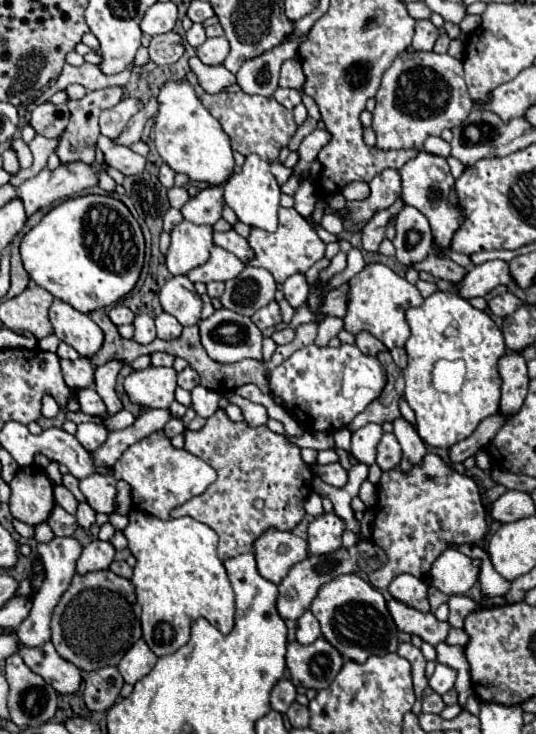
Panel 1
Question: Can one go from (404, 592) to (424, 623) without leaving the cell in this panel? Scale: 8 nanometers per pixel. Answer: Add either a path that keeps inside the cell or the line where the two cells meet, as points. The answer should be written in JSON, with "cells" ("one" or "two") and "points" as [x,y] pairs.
{"cells":"two","points":[[389,598],[395,598],[395,600],[402,602],[405,606],[415,608],[415,610],[420,610],[424,613],[430,611]]}

